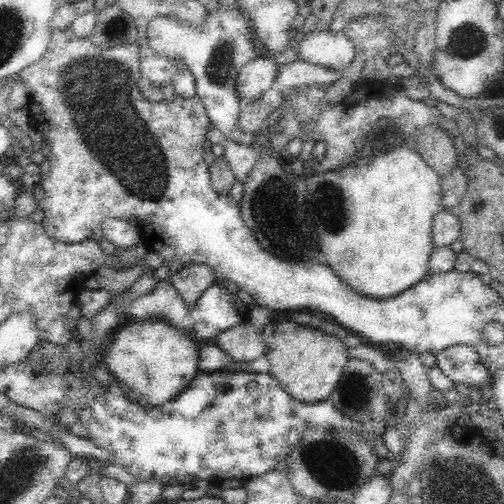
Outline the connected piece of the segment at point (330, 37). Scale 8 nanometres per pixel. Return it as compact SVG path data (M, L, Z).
M342 30L312 31L299 42L298 58L336 72L348 69L356 55L355 44Z

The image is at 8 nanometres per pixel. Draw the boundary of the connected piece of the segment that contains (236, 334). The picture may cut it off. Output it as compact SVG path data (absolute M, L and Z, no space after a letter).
M240 324L221 332L216 337L216 344L233 362L254 362L267 354L266 338L258 336L252 324Z

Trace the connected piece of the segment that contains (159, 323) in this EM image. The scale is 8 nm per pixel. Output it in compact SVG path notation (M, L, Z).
M146 318L124 326L107 342L104 363L130 401L146 407L168 403L196 378L199 370L198 344L187 332L163 320Z

